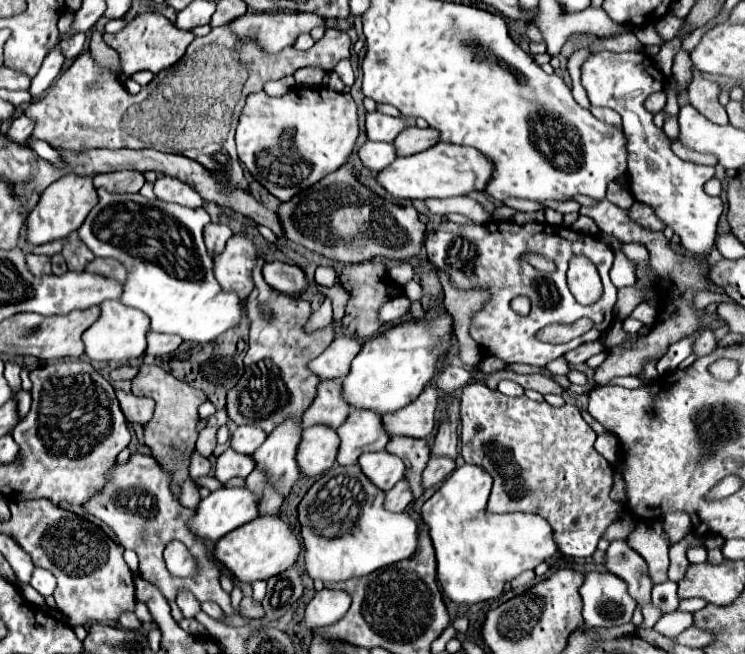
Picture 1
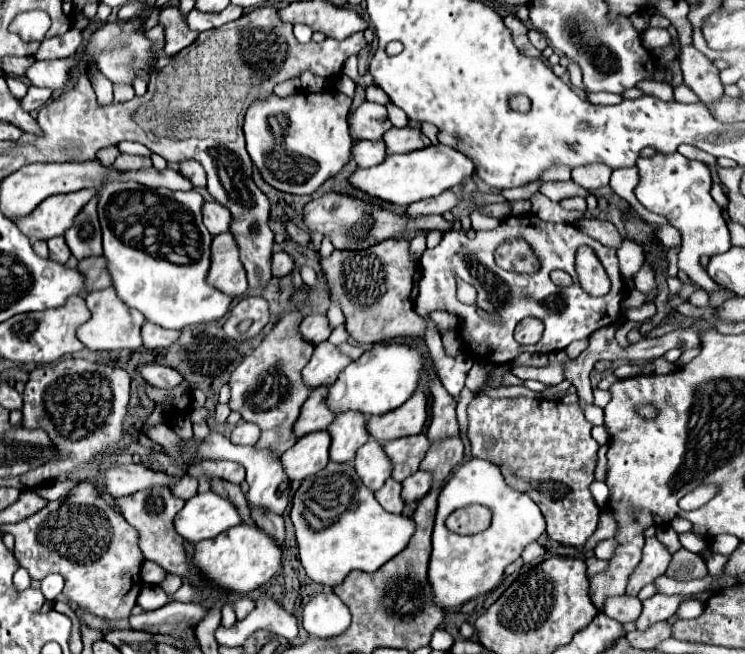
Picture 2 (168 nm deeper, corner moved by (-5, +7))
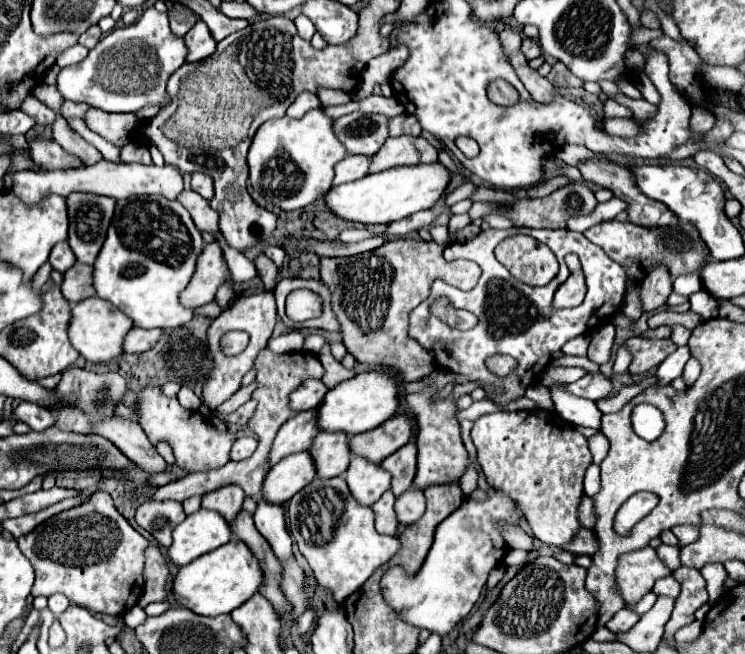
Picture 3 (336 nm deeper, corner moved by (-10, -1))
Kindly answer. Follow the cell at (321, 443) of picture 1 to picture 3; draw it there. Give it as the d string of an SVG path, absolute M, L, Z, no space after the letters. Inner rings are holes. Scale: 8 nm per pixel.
M309 451L293 453L289 457L283 457L265 477L263 483L263 497L267 501L275 503L287 503L297 491L307 487L317 471L315 461Z

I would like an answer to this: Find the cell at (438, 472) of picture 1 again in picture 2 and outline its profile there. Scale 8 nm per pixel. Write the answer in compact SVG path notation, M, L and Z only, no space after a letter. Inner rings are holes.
M416 471L408 479L404 479L402 481L404 503L414 503L414 501L422 499L430 491L430 483L432 483L432 475L430 473L426 475L426 471Z

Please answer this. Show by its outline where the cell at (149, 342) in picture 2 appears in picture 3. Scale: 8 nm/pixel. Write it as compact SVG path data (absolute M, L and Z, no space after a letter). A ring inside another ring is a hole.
M133 327L123 343L123 351L125 353L145 353L149 349L153 349L157 345L157 341L161 339L163 329L139 329Z

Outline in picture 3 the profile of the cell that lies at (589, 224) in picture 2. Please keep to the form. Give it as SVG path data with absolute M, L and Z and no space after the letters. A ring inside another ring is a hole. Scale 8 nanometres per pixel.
M613 219L587 229L585 235L591 243L599 245L607 257L623 265L627 271L627 279L633 283L639 283L655 263L665 263L673 277L681 275L683 271L699 269L699 265L705 263L707 253L705 243L701 241L695 227L691 227L691 223L681 223L681 227L675 229L645 229L633 223L621 223Z

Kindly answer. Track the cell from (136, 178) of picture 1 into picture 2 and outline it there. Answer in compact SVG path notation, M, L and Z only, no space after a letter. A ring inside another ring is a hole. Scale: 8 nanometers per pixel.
M118 155L114 169L118 171L134 171L134 169L146 169L150 167L152 161L150 157L140 157L140 155Z

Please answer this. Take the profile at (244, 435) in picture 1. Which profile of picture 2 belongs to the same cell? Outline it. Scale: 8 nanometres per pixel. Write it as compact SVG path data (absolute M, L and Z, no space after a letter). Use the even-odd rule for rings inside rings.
M246 421L238 423L230 435L230 441L234 445L254 445L258 439L260 439L260 429L254 423L246 423Z

